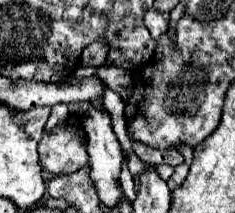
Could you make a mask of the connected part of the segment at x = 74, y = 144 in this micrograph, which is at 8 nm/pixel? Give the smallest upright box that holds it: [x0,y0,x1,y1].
[39,124,89,174]

